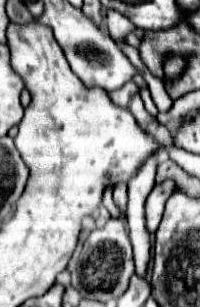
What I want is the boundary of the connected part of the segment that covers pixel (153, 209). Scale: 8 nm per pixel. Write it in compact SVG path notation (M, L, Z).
M165 180L165 182L157 184L153 188L153 192L149 194L147 204L145 204L145 218L147 218L147 230L151 234L157 230L157 226L161 222L161 216L163 216L165 202L171 194L173 194L173 182L171 180Z

